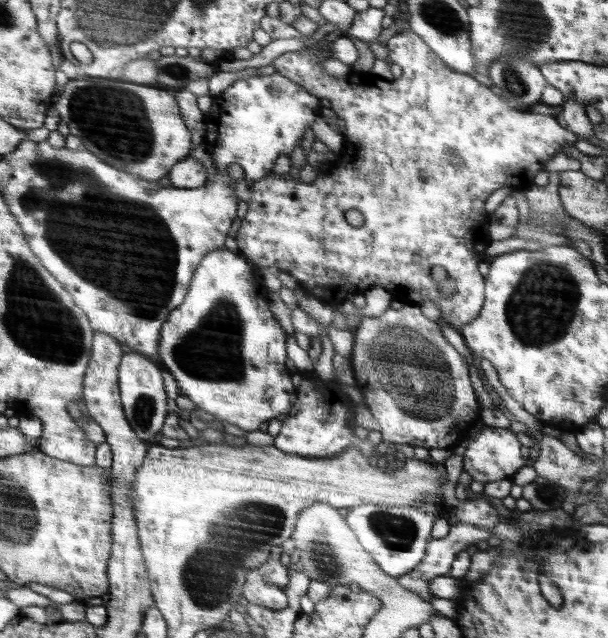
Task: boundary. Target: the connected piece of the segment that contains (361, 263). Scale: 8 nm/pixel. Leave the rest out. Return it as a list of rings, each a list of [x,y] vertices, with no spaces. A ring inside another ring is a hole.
[[[410,29],[403,30],[390,37],[387,42],[387,48],[390,50],[392,62],[401,66],[402,74],[399,79],[392,79],[388,88],[378,90],[380,94],[374,96],[374,98],[368,96],[370,88],[362,88],[360,78],[358,80],[352,78],[352,82],[348,82],[346,78],[333,77],[325,71],[325,61],[331,57],[330,48],[328,52],[325,52],[317,44],[314,47],[304,47],[295,52],[286,52],[274,60],[274,68],[276,68],[278,73],[281,73],[282,78],[296,82],[296,85],[300,85],[302,89],[305,89],[306,92],[316,96],[318,99],[328,99],[332,103],[331,109],[339,118],[344,120],[346,127],[343,133],[344,144],[341,147],[340,154],[348,153],[350,158],[352,158],[350,162],[354,166],[352,166],[353,170],[350,170],[337,165],[330,165],[326,176],[318,176],[310,184],[302,182],[300,178],[292,178],[290,174],[278,176],[278,174],[271,171],[265,179],[248,185],[248,189],[251,192],[250,199],[246,201],[248,209],[243,219],[237,224],[238,232],[235,240],[238,243],[239,250],[245,252],[246,256],[249,256],[250,260],[254,260],[254,264],[258,264],[262,270],[265,270],[268,266],[276,266],[281,272],[294,276],[300,288],[307,295],[317,298],[324,304],[336,307],[350,297],[364,293],[372,287],[382,287],[391,294],[394,300],[402,300],[404,305],[414,306],[422,304],[425,300],[434,301],[441,309],[441,317],[444,319],[444,322],[459,330],[465,324],[473,322],[480,312],[484,310],[484,276],[478,272],[478,264],[484,261],[482,250],[486,250],[490,246],[490,240],[486,240],[486,238],[482,240],[482,236],[486,236],[486,232],[488,232],[488,222],[484,222],[486,220],[485,202],[498,188],[511,187],[526,192],[534,184],[536,174],[544,171],[546,162],[552,159],[552,156],[558,152],[558,148],[562,144],[574,146],[576,136],[572,134],[572,131],[568,132],[566,128],[562,128],[552,118],[552,115],[540,114],[530,110],[512,110],[500,96],[490,92],[490,88],[482,86],[484,82],[450,68],[422,40],[422,37]],[[352,208],[359,210],[363,214],[364,223],[362,226],[352,226],[346,221],[345,213],[347,210],[352,210]],[[433,266],[443,266],[447,270],[447,276],[454,280],[454,292],[456,293],[452,293],[452,297],[444,297],[444,295],[438,293],[438,283],[430,277],[430,269]]]

